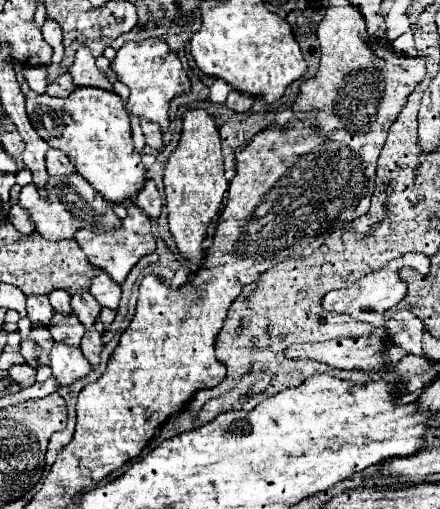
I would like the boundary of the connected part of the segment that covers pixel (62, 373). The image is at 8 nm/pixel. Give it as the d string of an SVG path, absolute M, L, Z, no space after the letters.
M54 344L50 352L50 368L58 386L70 386L76 380L88 376L92 370L82 350L70 348L66 344Z

